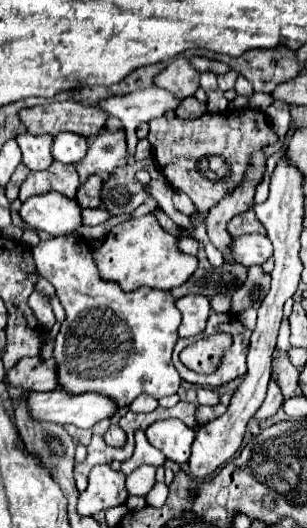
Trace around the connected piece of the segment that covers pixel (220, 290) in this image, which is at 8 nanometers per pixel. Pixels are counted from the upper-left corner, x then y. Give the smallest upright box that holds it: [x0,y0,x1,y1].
[170,264,246,298]

